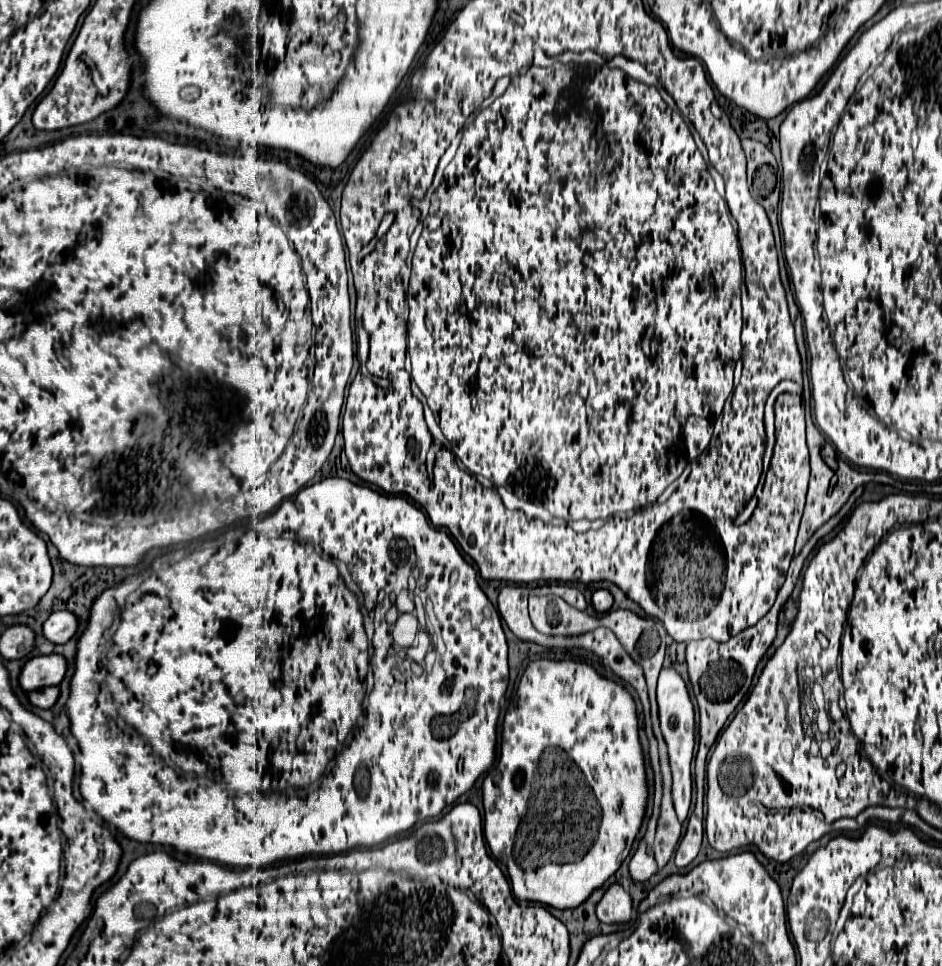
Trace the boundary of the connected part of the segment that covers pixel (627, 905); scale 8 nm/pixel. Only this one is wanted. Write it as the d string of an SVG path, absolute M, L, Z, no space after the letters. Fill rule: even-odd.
M611 884L599 904L595 906L597 918L605 924L615 924L615 922L629 922L631 920L631 896L625 892L621 884Z

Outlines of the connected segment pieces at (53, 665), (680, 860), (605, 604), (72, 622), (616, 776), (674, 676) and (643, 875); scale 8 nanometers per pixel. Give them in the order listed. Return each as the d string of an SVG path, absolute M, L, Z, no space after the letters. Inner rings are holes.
M59 654L35 656L19 672L19 686L23 690L39 690L45 686L57 686L65 676L67 664Z
M689 814L687 830L679 840L679 846L675 850L675 864L677 868L685 868L691 864L691 860L697 856L701 848L701 836L703 836L703 818L699 814Z
M597 590L591 598L591 606L595 612L607 612L613 604L613 596L607 590Z
M53 612L43 624L43 636L53 644L65 644L77 632L77 618L67 612Z
M537 660L531 662L519 682L517 688L517 700L509 706L505 720L503 720L503 740L501 740L501 750L499 750L499 760L497 764L487 772L483 780L483 808L485 808L485 822L483 822L483 832L485 840L497 860L503 860L507 866L507 874L511 880L511 888L517 900L531 900L531 902L541 902L553 908L575 908L581 902L587 900L587 896L599 888L611 874L617 872L621 862L627 856L627 846L635 840L643 812L645 812L645 802L647 802L647 780L645 780L645 766L643 766L643 754L641 754L641 744L637 736L637 712L635 712L635 702L631 694L599 676L591 666L563 660L563 662L551 662L551 660Z
M665 668L659 674L657 706L659 706L659 724L661 724L663 738L667 742L669 766L671 766L671 776L673 776L671 796L673 796L677 818L683 822L687 818L687 814L689 814L691 788L693 788L693 782L691 782L691 758L693 758L693 744L695 744L695 736L693 736L695 712L693 712L693 702L691 702L687 684L683 682L683 678L673 668Z
M653 822L649 824L645 836L639 840L635 854L629 860L629 874L635 882L645 882L651 878L651 874L657 872L655 858L651 854L651 846L653 846Z

